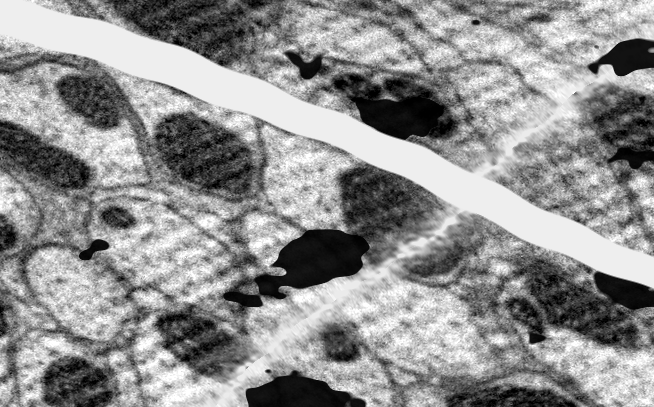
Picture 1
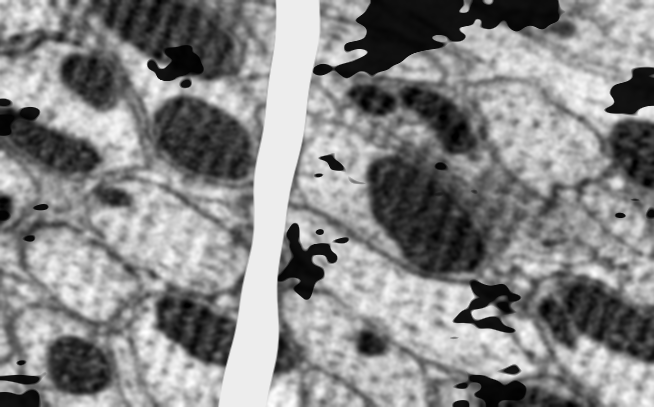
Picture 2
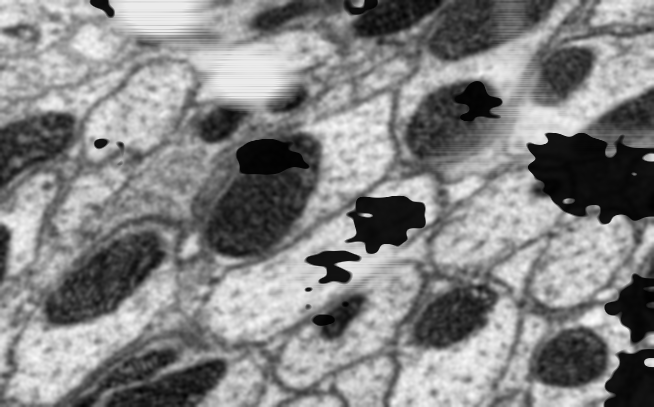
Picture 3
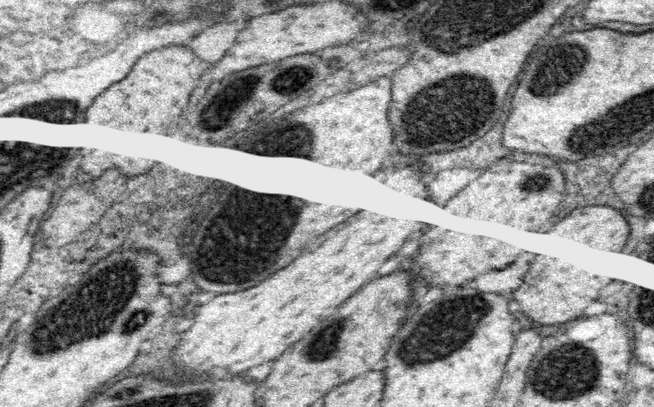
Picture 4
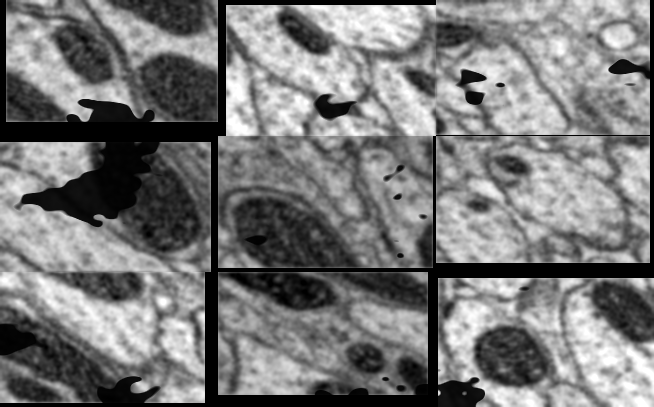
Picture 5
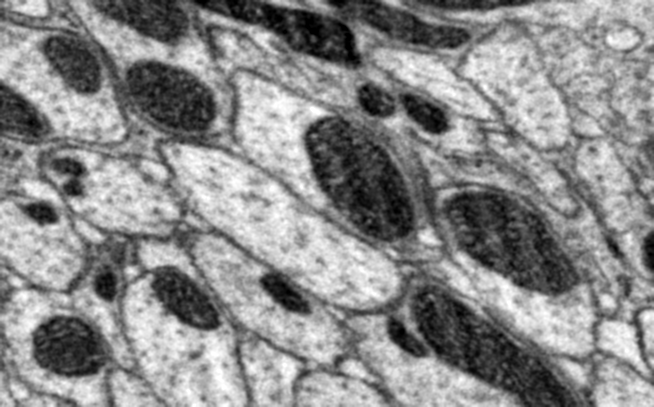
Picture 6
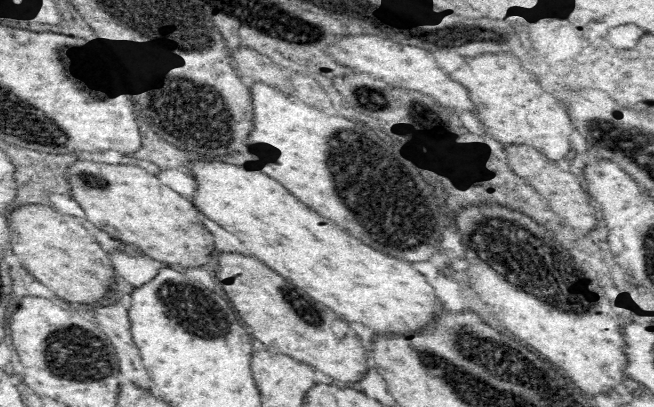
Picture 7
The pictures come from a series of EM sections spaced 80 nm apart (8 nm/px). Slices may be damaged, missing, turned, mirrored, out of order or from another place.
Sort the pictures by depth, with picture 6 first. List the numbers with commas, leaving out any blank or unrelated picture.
6, 5, 7, 3, 4, 1, 2

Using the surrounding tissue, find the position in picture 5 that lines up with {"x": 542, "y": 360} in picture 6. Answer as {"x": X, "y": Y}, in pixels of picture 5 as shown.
{"x": 92, "y": 356}

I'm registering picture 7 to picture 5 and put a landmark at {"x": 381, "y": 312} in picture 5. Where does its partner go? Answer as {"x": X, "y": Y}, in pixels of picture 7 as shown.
{"x": 389, "y": 53}

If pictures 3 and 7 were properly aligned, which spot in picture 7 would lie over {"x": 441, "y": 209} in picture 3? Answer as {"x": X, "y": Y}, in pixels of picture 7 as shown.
{"x": 212, "y": 209}

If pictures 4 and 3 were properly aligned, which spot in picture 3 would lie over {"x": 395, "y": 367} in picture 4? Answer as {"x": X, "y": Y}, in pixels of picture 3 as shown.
{"x": 397, "y": 356}

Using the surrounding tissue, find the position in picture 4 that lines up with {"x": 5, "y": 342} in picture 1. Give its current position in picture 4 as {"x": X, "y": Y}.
{"x": 632, "y": 330}

